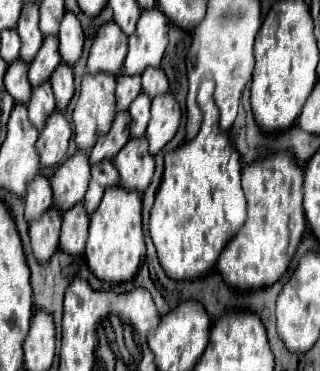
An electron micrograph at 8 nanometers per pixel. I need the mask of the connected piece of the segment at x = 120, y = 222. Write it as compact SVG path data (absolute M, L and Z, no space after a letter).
M122 187L106 189L100 207L90 215L90 233L88 233L88 243L84 251L90 271L100 281L110 281L110 283L132 281L144 253L146 253L146 243L144 243L144 231L142 231L140 193L134 193Z

